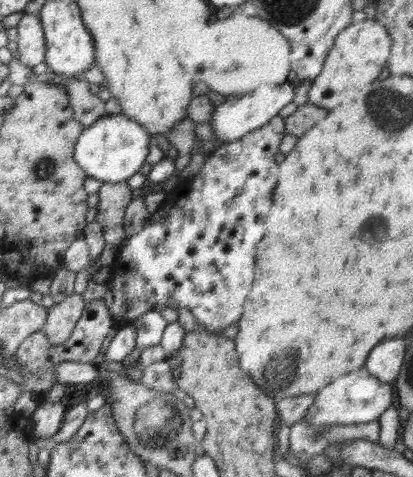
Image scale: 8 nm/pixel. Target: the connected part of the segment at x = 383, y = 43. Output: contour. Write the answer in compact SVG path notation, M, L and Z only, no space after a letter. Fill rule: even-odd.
M376 20L356 22L341 30L334 39L332 48L327 54L322 70L311 82L307 102L327 108L342 106L352 102L364 86L370 86L387 66L392 41L387 28Z

